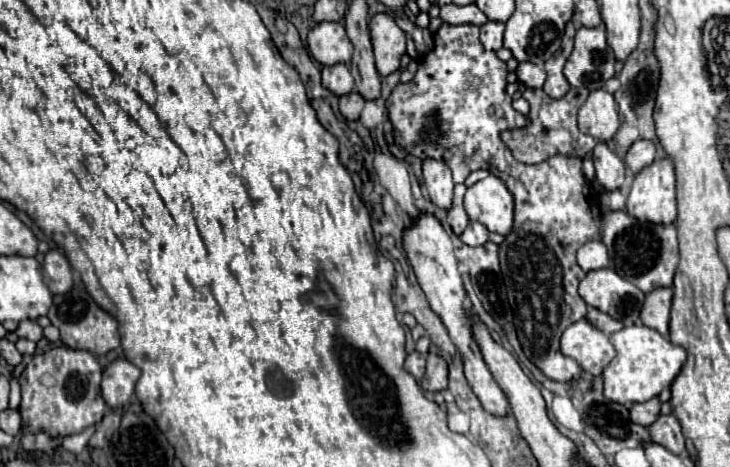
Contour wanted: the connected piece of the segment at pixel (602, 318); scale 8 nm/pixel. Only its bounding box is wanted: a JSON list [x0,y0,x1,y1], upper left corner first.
[587,308,623,336]

